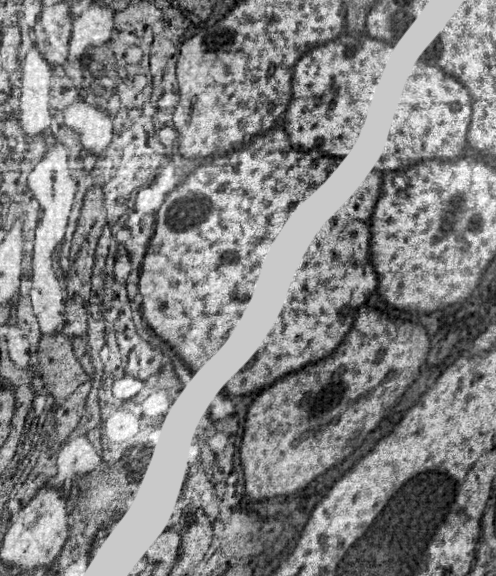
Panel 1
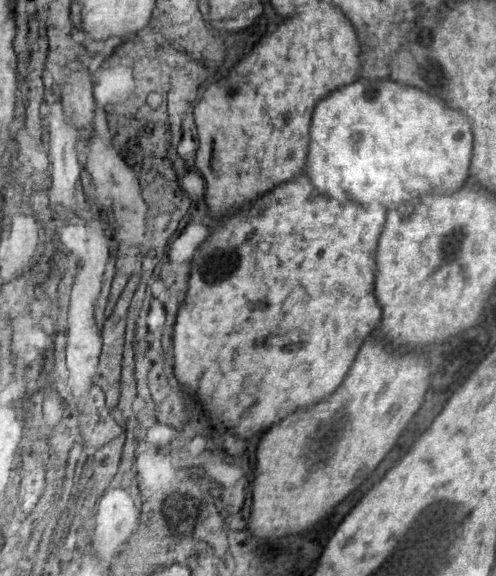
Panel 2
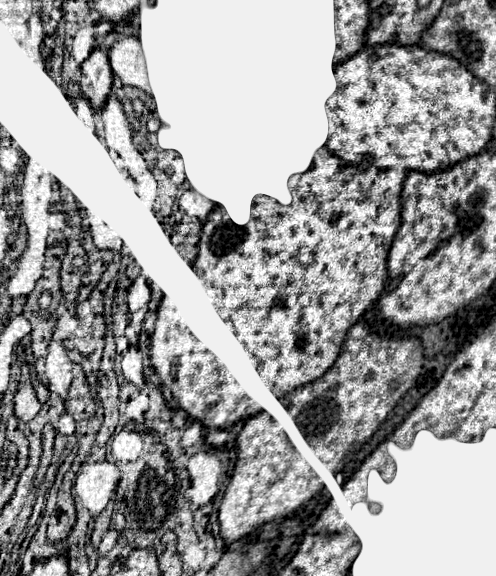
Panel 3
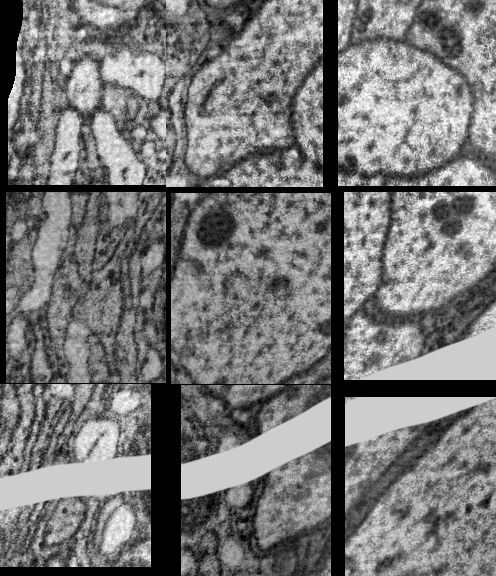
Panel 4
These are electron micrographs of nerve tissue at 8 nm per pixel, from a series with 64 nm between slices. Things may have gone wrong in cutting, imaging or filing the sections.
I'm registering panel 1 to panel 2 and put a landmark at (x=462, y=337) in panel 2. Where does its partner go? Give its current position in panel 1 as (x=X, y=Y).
(x=458, y=312)

